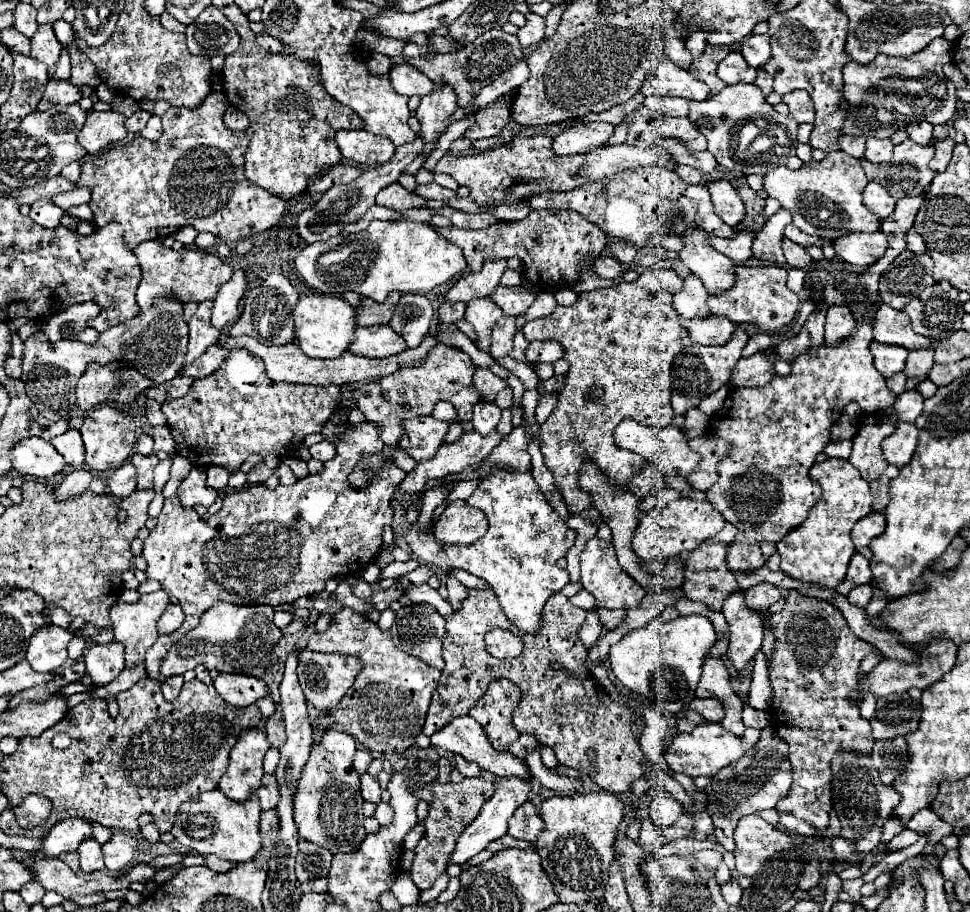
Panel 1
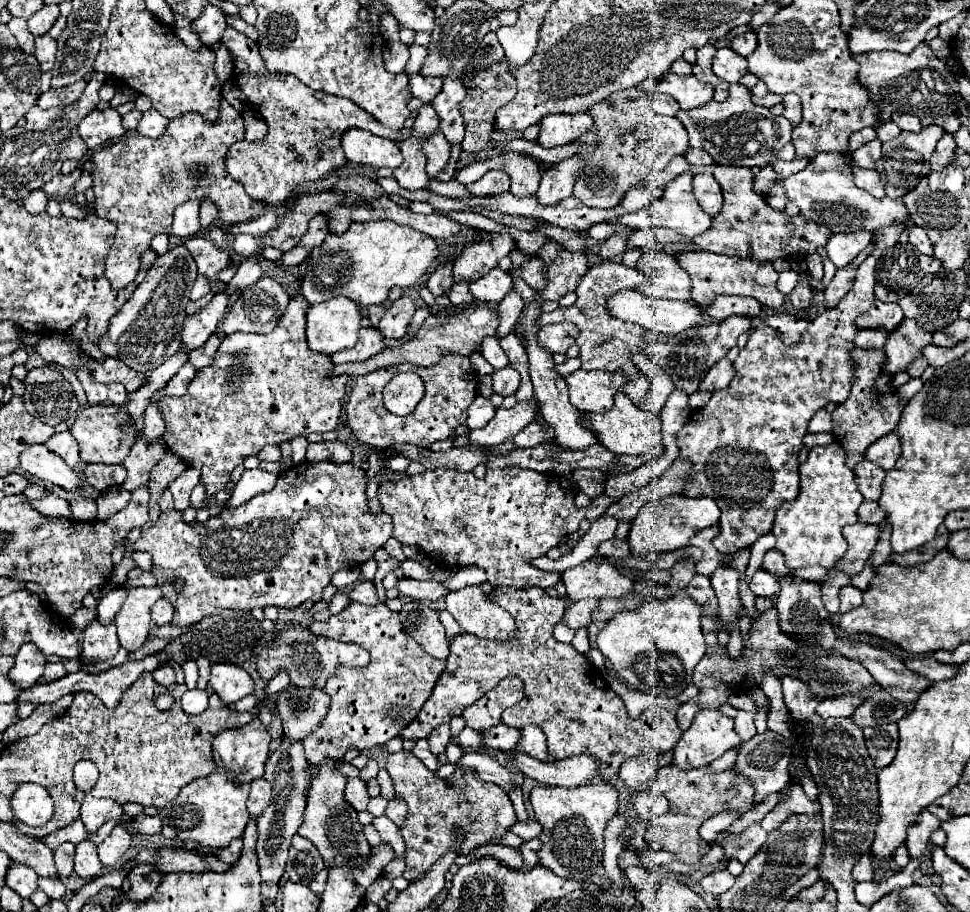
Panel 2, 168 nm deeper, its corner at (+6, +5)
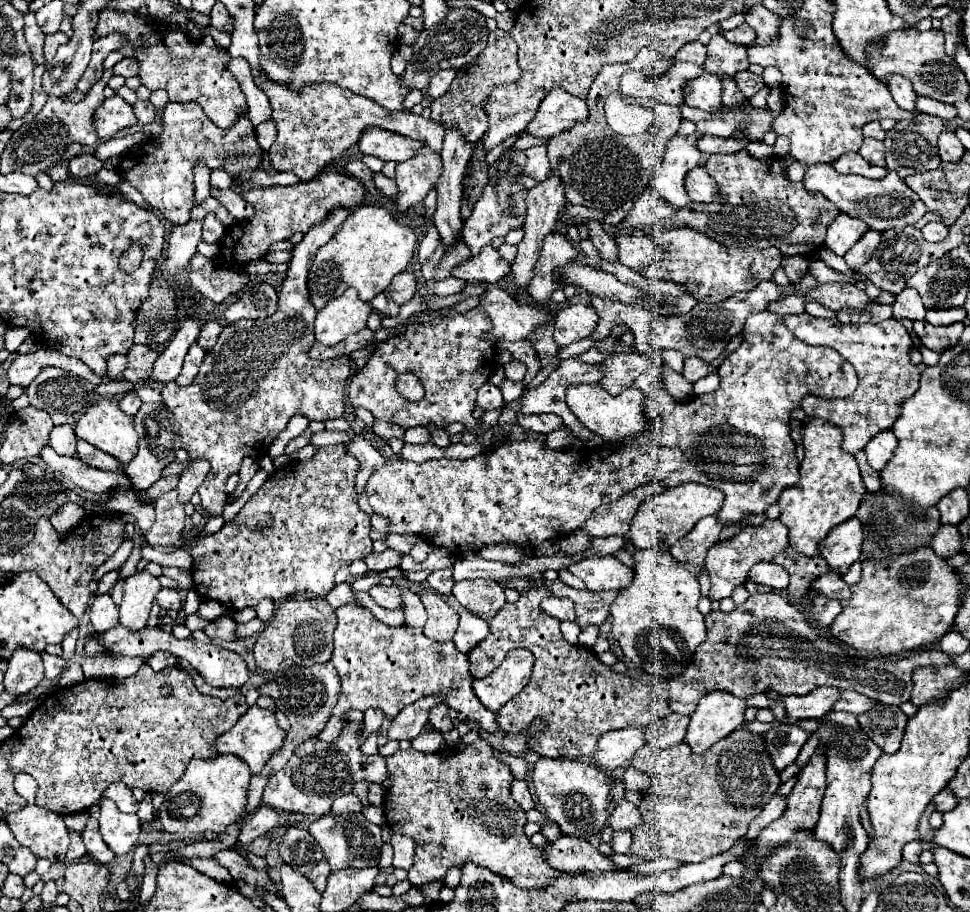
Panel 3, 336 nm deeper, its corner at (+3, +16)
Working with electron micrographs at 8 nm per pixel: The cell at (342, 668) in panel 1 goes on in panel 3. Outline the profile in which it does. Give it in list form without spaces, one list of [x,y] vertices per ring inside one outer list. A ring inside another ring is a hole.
[[[321,598],[283,600],[255,642],[253,654],[257,666],[265,672],[279,672],[291,666],[309,668],[313,664],[327,664],[333,652],[335,624],[335,610]]]

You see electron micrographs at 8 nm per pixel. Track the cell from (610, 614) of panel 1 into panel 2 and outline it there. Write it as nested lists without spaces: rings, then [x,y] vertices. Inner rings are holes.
[[[580,599],[580,601],[572,603],[572,607],[564,615],[566,625],[572,629],[588,627],[590,625],[590,613],[596,607],[598,607],[598,599]]]

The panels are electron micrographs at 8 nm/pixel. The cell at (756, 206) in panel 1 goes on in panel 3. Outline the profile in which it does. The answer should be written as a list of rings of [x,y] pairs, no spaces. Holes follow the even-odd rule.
[[[741,150],[735,154],[713,154],[705,162],[705,168],[719,184],[717,200],[711,204],[691,204],[691,208],[677,210],[667,220],[669,226],[689,226],[723,246],[777,246],[787,256],[809,256],[823,246],[827,224],[839,216],[839,210],[833,208],[827,198],[807,194],[801,182],[791,184],[787,170],[777,158],[755,160],[747,150]],[[743,210],[751,210],[751,214],[743,216]],[[725,216],[737,216],[739,222],[727,224]]]

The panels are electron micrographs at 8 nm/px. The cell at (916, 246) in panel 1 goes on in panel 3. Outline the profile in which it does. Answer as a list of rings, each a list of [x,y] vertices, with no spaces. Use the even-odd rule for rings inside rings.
[[[929,222],[929,224],[925,224],[921,228],[921,232],[923,232],[923,238],[927,242],[941,242],[947,236],[949,230],[947,230],[947,226],[943,222]]]

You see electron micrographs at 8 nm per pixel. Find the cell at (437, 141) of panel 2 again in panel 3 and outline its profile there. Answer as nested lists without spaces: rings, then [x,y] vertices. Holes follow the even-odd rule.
[[[251,68],[251,76],[269,98],[273,108],[273,120],[279,132],[271,150],[267,150],[267,162],[271,170],[293,172],[301,180],[311,180],[323,166],[331,164],[335,158],[343,156],[347,148],[357,144],[363,128],[369,126],[379,126],[389,132],[409,136],[429,146],[433,152],[441,152],[443,126],[431,118],[415,116],[409,110],[387,112],[373,100],[349,92],[347,88],[341,88],[333,82],[313,82],[305,84],[301,90],[295,90],[291,84],[273,82],[261,68]]]

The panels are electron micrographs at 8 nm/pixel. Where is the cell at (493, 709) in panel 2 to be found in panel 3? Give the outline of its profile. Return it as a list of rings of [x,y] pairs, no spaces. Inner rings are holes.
[[[527,650],[509,652],[501,666],[495,672],[491,672],[491,676],[473,682],[473,692],[485,708],[497,712],[505,702],[509,702],[527,686],[531,670],[533,670],[531,652]]]

